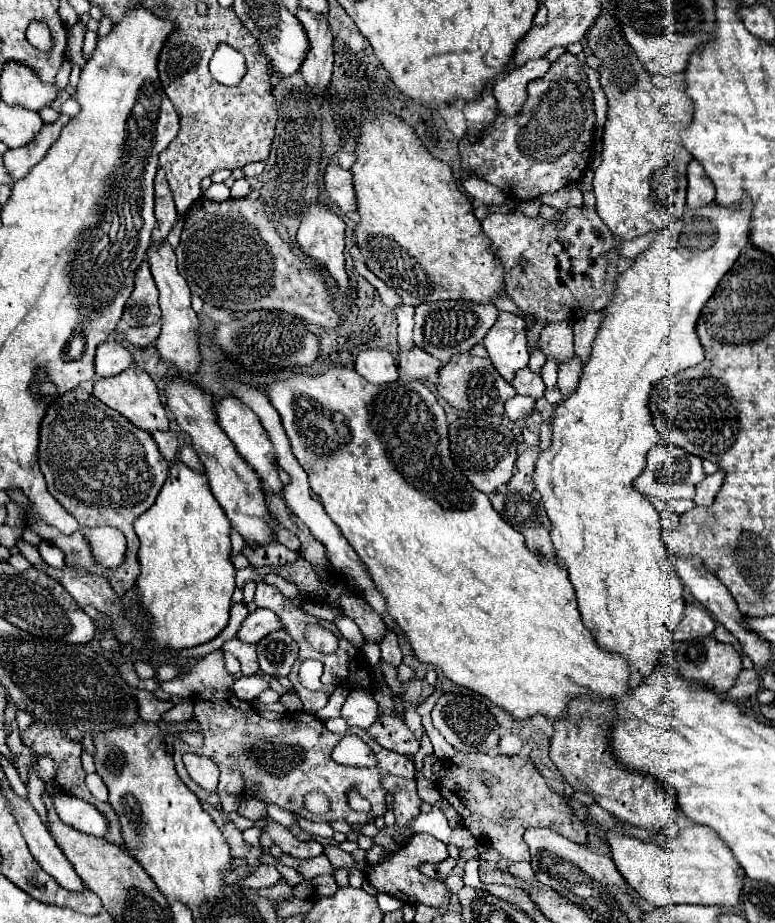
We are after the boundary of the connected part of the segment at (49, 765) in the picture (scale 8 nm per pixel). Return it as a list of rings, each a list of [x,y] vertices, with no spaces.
[[[39,756],[37,761],[37,771],[39,772],[39,777],[44,782],[48,782],[54,778],[57,772],[57,765],[50,757]]]

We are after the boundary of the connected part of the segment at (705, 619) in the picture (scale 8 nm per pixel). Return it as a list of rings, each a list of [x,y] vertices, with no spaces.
[[[685,602],[683,620],[675,630],[675,640],[691,640],[697,636],[711,636],[715,628],[715,620],[707,610],[693,602]]]

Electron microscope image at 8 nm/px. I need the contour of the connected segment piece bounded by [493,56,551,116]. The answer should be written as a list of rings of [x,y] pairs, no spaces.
[[[541,56],[541,58],[533,58],[533,62],[527,62],[525,66],[519,66],[515,70],[511,70],[509,74],[501,76],[495,86],[493,86],[493,96],[497,98],[499,110],[507,116],[519,114],[521,104],[525,102],[525,88],[531,80],[543,78],[549,70],[551,62]]]

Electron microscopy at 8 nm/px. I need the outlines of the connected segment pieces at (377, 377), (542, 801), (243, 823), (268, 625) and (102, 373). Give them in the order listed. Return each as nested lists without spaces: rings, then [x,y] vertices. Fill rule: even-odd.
[[[365,348],[357,354],[355,370],[371,384],[387,384],[397,380],[397,360],[391,352],[379,348]]]
[[[467,754],[469,764],[467,766],[449,766],[441,780],[437,782],[437,788],[441,796],[455,806],[455,810],[461,814],[465,828],[469,828],[475,836],[481,834],[481,838],[491,844],[501,854],[501,862],[497,864],[499,870],[507,870],[509,864],[529,860],[529,848],[523,840],[523,832],[527,826],[543,826],[553,828],[561,836],[567,836],[569,840],[577,844],[587,844],[587,830],[581,828],[581,820],[573,814],[567,800],[555,794],[543,780],[543,776],[537,772],[537,768],[521,758],[521,756],[489,756],[489,754]],[[481,772],[495,774],[499,778],[497,786],[489,788],[481,782]],[[499,810],[511,810],[513,818],[505,826],[497,826]]]
[[[238,812],[230,813],[229,818],[235,824],[235,826],[241,831],[244,831],[251,827],[258,827],[258,828],[262,829],[262,827],[264,827],[264,825],[265,825],[265,823],[262,824],[262,822],[261,822],[261,823],[257,824],[256,822],[254,822],[250,819],[244,818],[241,815],[239,815]]]
[[[257,608],[255,612],[251,612],[247,616],[247,620],[243,622],[243,626],[239,628],[239,638],[243,642],[251,642],[251,644],[257,644],[263,636],[275,632],[275,630],[281,630],[281,620],[277,618],[277,614],[273,614],[271,610],[265,610],[265,608]]]
[[[107,340],[101,346],[97,346],[95,356],[95,376],[97,378],[111,378],[121,374],[133,364],[133,358],[127,348],[123,348],[115,340]]]

